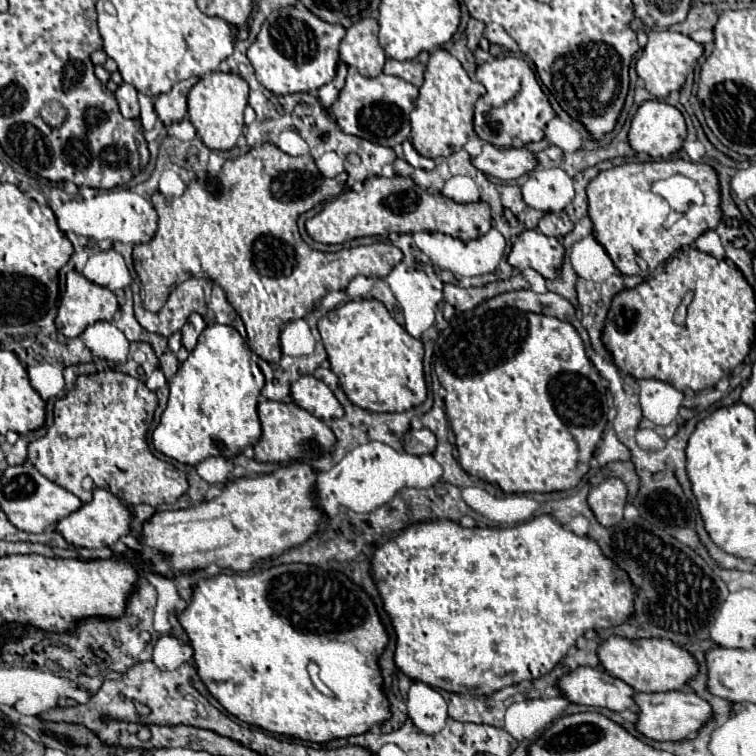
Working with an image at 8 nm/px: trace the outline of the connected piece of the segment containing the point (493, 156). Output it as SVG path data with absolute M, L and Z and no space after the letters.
M484 144L482 154L474 158L474 166L484 174L496 176L500 180L520 178L536 168L538 160L536 153L528 148L514 148L514 150L498 150L496 146Z

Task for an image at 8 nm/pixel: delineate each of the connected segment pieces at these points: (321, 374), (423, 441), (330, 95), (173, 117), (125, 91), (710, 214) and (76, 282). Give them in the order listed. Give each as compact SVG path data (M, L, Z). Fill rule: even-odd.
M320 366L320 368L316 368L314 370L314 374L312 374L314 378L318 378L318 380L322 380L324 384L328 384L332 390L334 390L334 386L338 386L338 376L330 370L330 368L324 368L324 366Z
M428 428L422 430L408 430L406 440L404 440L404 448L410 454L422 456L422 454L432 454L436 448L436 437ZM412 432L416 432L412 436Z
M340 62L336 78L318 90L318 100L320 100L320 104L322 104L322 108L324 108L326 112L330 112L332 104L336 102L336 98L338 98L342 86L344 86L344 78L346 78L346 66Z
M192 76L192 78L188 78L188 80L182 80L182 82L174 84L172 90L160 94L160 96L154 100L156 114L158 114L158 118L160 118L166 126L170 126L170 124L174 124L174 122L178 122L178 120L182 120L182 118L186 116L186 112L188 112L188 110L186 110L186 96L188 96L190 88L192 88L196 82L198 82L196 76Z
M120 84L114 94L116 94L116 100L120 104L122 116L136 118L140 114L140 110L138 110L138 92L132 84Z
M662 160L662 162L646 162L646 164L630 162L600 172L588 184L586 192L590 204L590 218L594 224L594 236L610 254L618 270L626 276L638 274L648 278L648 274L652 274L660 264L666 262L666 258L670 258L684 244L692 244L702 232L714 230L722 218L720 180L718 180L718 172L710 164L698 164L686 160ZM674 174L682 174L696 180L706 200L700 206L688 204L688 210L676 220L676 224L672 224L672 228L664 228L664 222L670 214L670 206L662 196L652 192L652 184Z
M72 270L66 276L66 292L62 296L56 326L66 338L76 338L86 326L98 320L112 320L118 312L114 292L86 280Z

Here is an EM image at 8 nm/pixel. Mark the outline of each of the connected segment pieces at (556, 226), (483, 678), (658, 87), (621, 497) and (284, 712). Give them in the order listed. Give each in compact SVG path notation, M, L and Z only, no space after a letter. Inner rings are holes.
M560 212L560 214L544 214L544 218L538 222L538 230L544 234L544 236L566 236L568 232L572 232L574 224L572 220L568 218L566 212Z
M542 514L528 522L508 526L508 528L462 528L458 522L452 520L412 524L406 530L392 536L386 544L378 546L374 552L374 582L380 590L384 608L390 614L398 636L396 654L394 654L396 666L412 680L424 682L438 690L448 690L456 694L474 694L474 696L492 694L504 686L520 684L524 680L536 680L548 674L576 646L576 640L584 636L586 630L600 630L600 628L614 628L614 626L628 624L630 616L634 614L636 588L628 576L616 576L614 568L616 562L604 556L596 540L574 534L572 530L564 528L558 520L554 520L550 514Z
M650 30L648 32L648 44L636 62L636 72L644 80L644 88L652 96L666 98L670 92L676 92L684 86L688 72L696 66L702 52L704 52L702 46L698 42L694 42L690 36L670 32L670 30L660 30L660 32Z
M608 478L590 492L588 504L602 526L616 526L624 520L628 488L620 478Z
M280 564L268 570L250 571L250 576L220 574L202 578L194 588L192 602L178 614L178 620L190 636L202 682L210 694L242 722L260 726L272 734L328 744L332 740L366 734L372 726L392 716L378 662L388 646L388 632L372 598L342 572L330 572L310 564Z

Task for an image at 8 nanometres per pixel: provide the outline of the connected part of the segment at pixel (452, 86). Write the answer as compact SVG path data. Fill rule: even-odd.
M436 50L430 54L424 72L424 84L420 86L418 96L414 98L414 110L410 114L412 134L410 142L416 142L416 152L426 158L450 156L466 144L468 138L474 136L472 128L472 108L474 102L484 94L484 86L470 80L462 64L446 50Z

